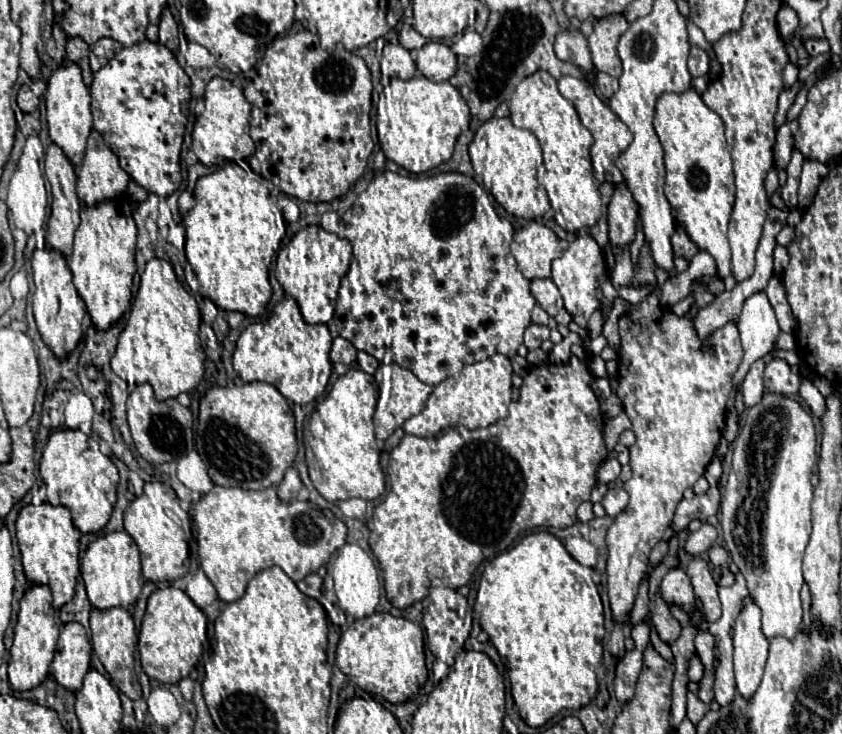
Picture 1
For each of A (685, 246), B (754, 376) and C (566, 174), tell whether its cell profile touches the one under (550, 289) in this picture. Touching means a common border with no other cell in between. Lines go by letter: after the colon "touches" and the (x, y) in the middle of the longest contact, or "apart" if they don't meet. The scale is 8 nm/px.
A: apart
B: apart
C: apart

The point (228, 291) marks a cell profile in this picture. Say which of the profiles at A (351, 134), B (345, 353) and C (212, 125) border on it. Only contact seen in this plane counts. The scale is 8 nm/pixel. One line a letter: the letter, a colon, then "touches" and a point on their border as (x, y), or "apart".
A: touches (266, 179)
B: apart
C: touches (240, 167)

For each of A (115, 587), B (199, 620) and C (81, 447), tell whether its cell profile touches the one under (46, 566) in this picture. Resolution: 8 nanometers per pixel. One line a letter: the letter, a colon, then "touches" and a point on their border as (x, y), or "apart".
A: touches (79, 568)
B: apart
C: touches (70, 515)

